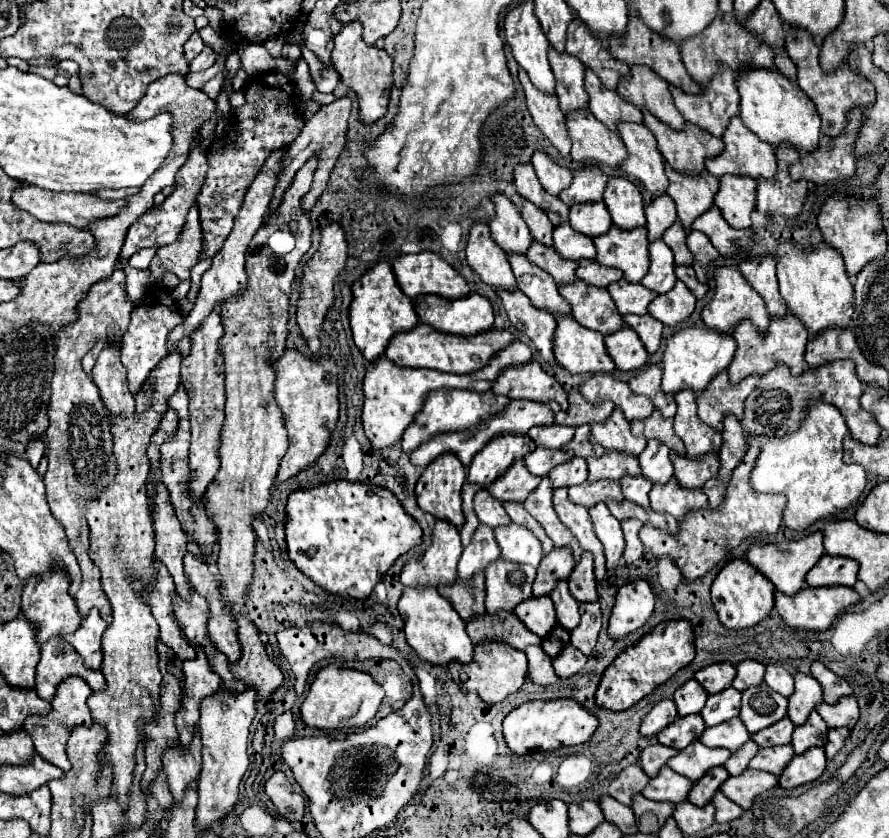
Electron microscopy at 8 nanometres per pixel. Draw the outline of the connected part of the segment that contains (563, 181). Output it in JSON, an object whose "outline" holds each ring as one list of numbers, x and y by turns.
{"outline":[[534,153,532,167,538,175,540,185,554,197,558,197,564,189,568,189,568,185,572,181,572,171,554,163,546,153]]}

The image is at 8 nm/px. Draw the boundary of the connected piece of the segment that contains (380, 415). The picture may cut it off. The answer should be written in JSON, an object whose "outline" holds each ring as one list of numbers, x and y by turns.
{"outline":[[514,341,512,345,508,345,508,349,502,349,502,353,498,353,492,359,492,365,488,365,488,369,480,369,480,373,470,373,464,377,454,375,454,373,436,373,432,369,400,369,398,365,392,365,382,355,378,361,374,361,368,367,368,373,364,377,364,411,362,411,364,433,370,439,372,447,378,451,394,447,402,441,404,431,414,421,414,417,420,413,432,389,468,389,468,391,484,393,492,389,494,381,504,369,526,365,530,361,532,361,532,351,528,345,520,341]]}

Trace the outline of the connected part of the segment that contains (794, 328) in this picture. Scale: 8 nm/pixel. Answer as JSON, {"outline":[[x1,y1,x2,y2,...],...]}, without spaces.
{"outline":[[788,313,788,317,784,317,784,321,770,321,770,327,766,329,764,337,760,337,756,333,756,329,752,329,752,325,744,323,736,327,734,339,738,343,738,349,734,353,732,365,728,367,728,375,730,375,730,383,736,385,740,383,744,377,748,375,764,375,770,369,774,369,778,363,786,363,792,371,792,375,802,375,806,371,806,361,804,361,804,351,806,351,806,343,808,343,808,333,804,333,804,325,800,325,800,321,796,321,796,317,792,317]]}

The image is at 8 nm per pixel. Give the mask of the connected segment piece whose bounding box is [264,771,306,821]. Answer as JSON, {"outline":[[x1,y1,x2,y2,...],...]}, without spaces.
{"outline":[[276,771,266,781,264,791,270,797,270,801,276,805,276,809,280,811,282,817,286,817,288,821,300,821,302,819,306,799,294,791,292,783,286,779,286,775,282,771]]}

